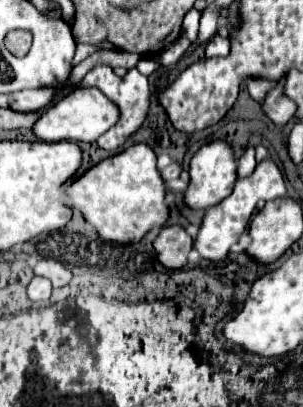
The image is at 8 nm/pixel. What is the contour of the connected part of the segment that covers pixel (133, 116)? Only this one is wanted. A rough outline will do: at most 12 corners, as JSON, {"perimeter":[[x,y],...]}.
{"perimeter":[[95,67],[75,89],[97,87],[117,105],[119,121],[97,139],[117,149],[141,127],[149,81],[137,69],[117,77]]}

